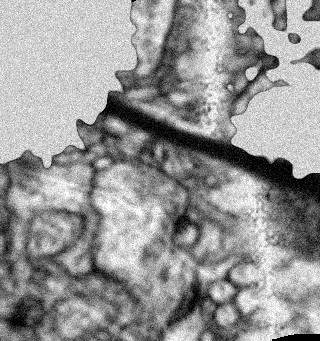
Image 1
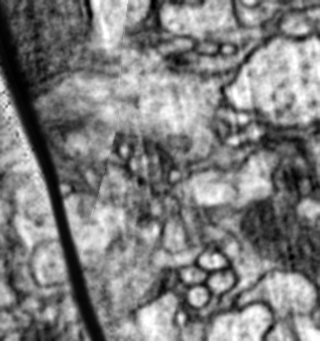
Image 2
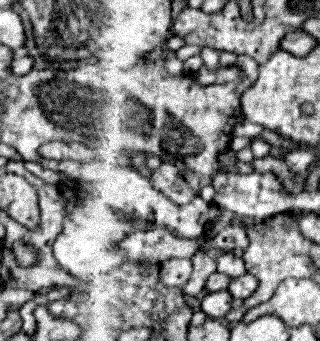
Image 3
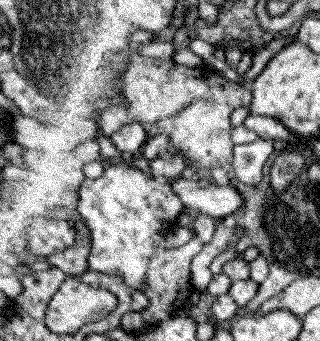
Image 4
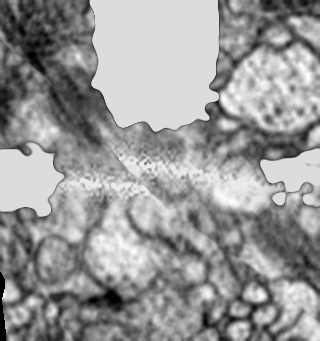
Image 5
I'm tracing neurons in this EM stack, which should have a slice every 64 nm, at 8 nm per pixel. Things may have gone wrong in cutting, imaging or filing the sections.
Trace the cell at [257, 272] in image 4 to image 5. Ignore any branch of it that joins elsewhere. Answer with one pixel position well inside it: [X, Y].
[229, 236]

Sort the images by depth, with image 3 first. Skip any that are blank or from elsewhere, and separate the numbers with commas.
3, 5, 2, 1, 4

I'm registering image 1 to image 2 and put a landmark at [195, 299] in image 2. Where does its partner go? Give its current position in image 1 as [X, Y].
[222, 318]

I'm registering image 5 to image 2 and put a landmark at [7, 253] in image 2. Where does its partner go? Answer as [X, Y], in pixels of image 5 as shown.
[14, 248]

